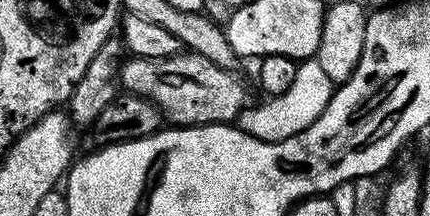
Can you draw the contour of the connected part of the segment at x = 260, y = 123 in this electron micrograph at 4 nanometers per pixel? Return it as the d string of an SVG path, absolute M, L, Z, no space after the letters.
M315 58L299 61L294 86L290 86L286 94L265 99L265 104L260 104L257 108L252 108L253 106L243 108L238 117L238 127L246 134L271 144L285 140L306 130L306 126L310 126L318 119L326 110L328 103L332 101L333 91L333 80L323 72L322 66Z

